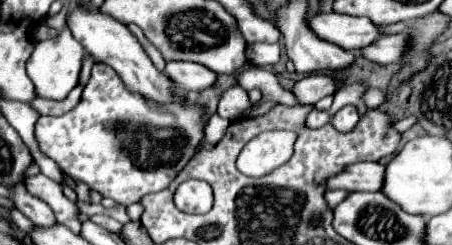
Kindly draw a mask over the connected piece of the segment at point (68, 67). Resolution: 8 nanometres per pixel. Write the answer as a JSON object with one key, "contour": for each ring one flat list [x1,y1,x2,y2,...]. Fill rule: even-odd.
{"contour":[[67,26,63,30,59,30,59,34,55,38,37,42,33,54,27,60,27,76,35,84,37,96,51,98,51,100,63,100,77,86,83,56,85,56,83,46,71,36]]}

